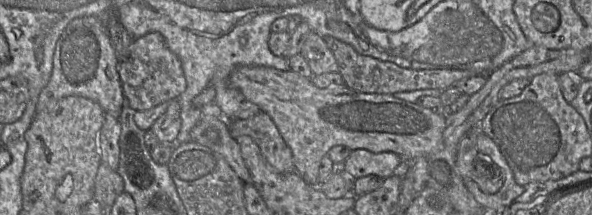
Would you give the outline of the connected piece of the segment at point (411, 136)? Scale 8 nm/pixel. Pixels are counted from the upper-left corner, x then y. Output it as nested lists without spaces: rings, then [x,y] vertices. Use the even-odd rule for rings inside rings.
[[[238,66],[229,76],[229,85],[238,89],[246,101],[259,106],[277,126],[282,138],[293,154],[295,171],[310,185],[319,187],[319,169],[322,158],[336,146],[343,145],[351,150],[365,149],[372,153],[393,152],[403,160],[403,167],[395,174],[406,176],[406,166],[419,157],[428,157],[442,148],[446,116],[440,110],[422,107],[417,102],[408,102],[392,94],[363,93],[346,84],[319,88],[312,78],[292,70],[282,71],[265,66]]]

